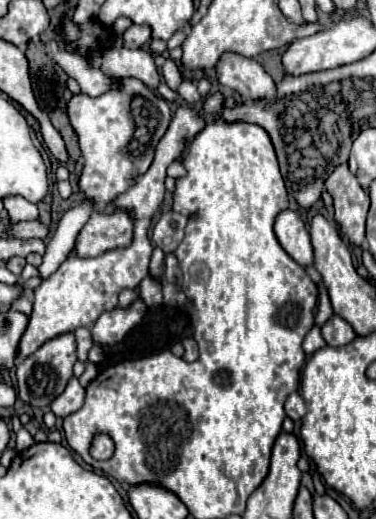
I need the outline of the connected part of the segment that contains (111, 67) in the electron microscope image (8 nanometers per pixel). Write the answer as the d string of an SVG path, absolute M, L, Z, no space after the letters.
M106 49L100 69L114 77L136 77L150 89L156 89L160 83L160 75L154 65L152 53L144 49Z

